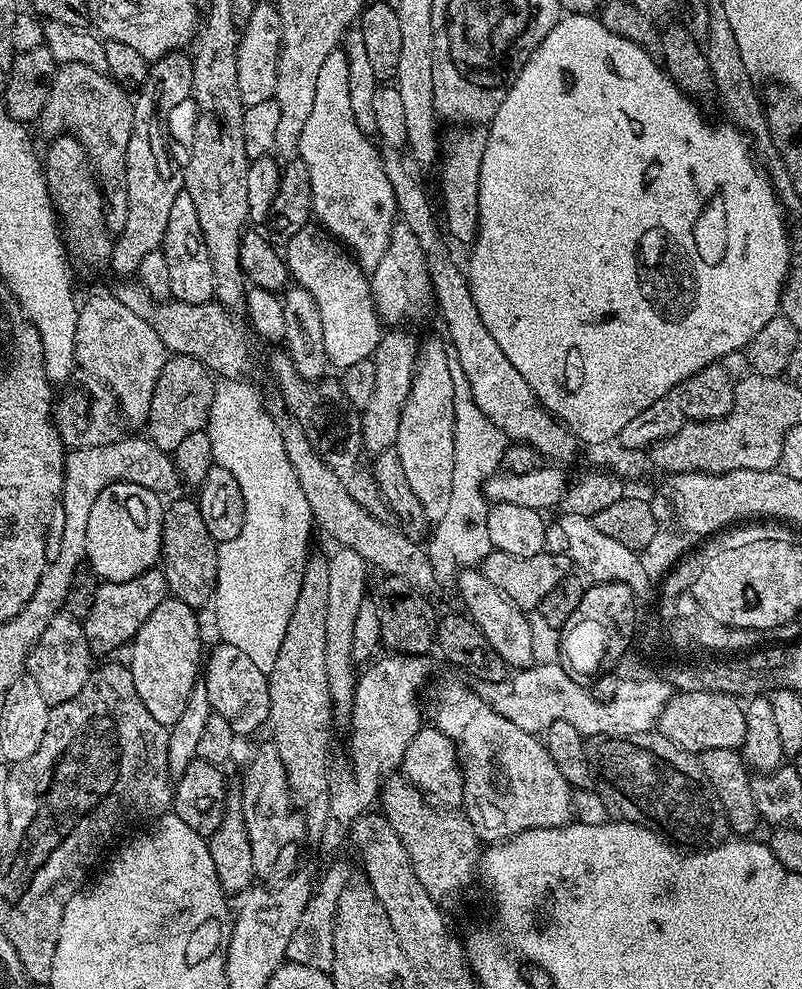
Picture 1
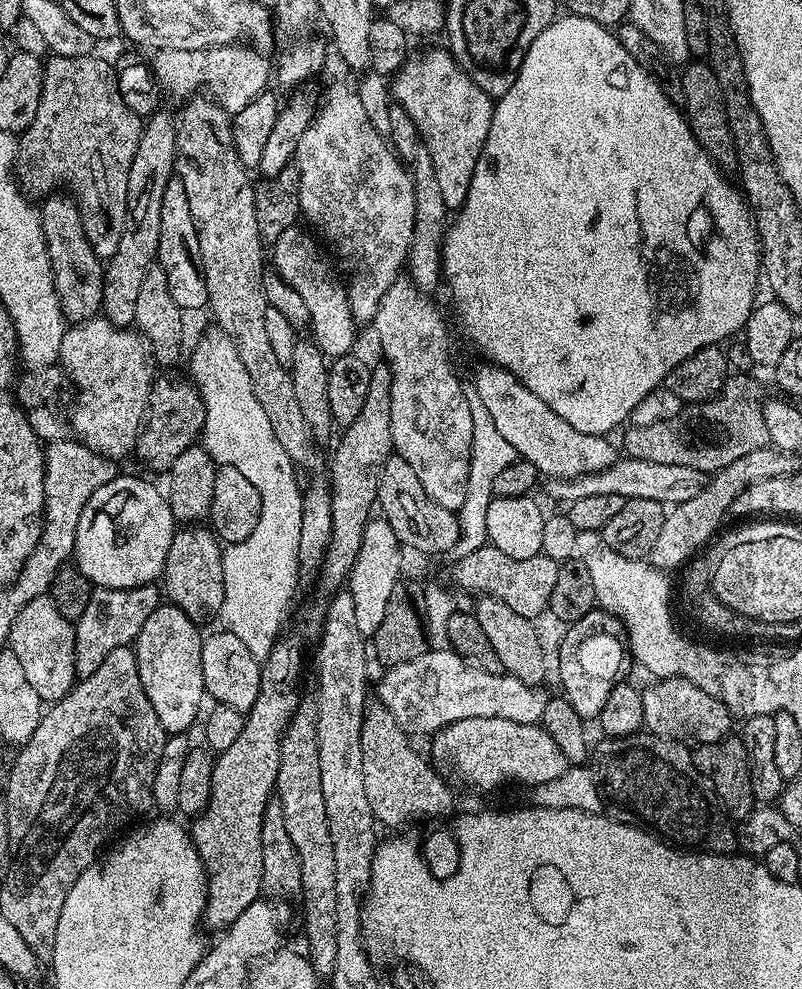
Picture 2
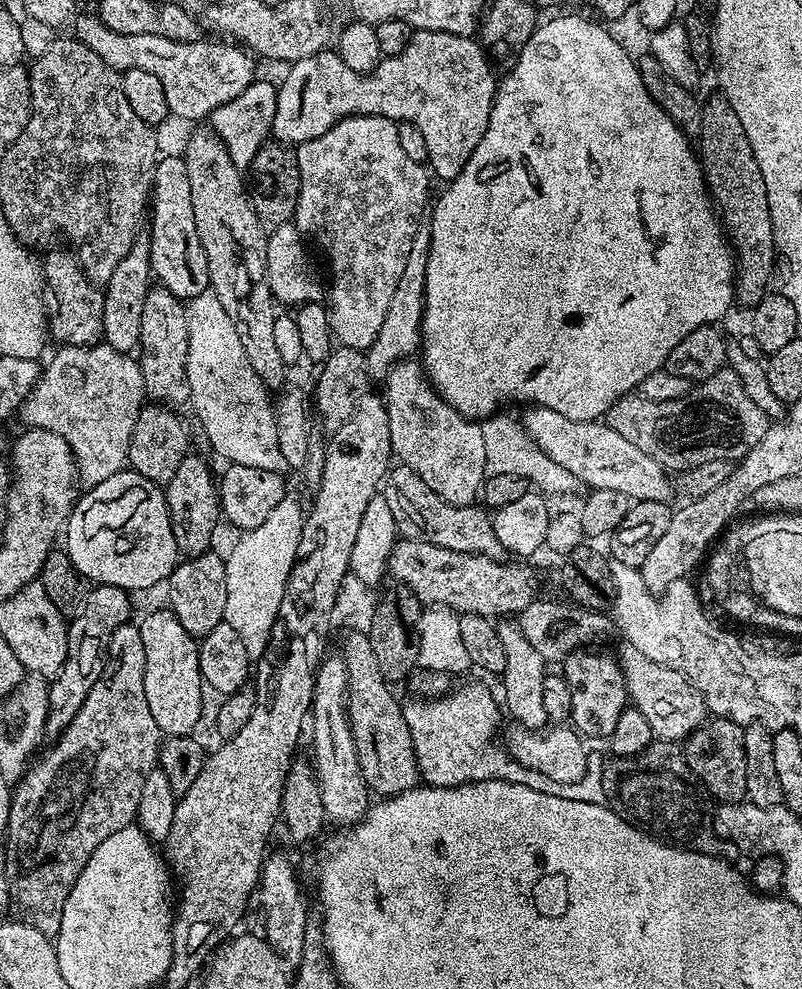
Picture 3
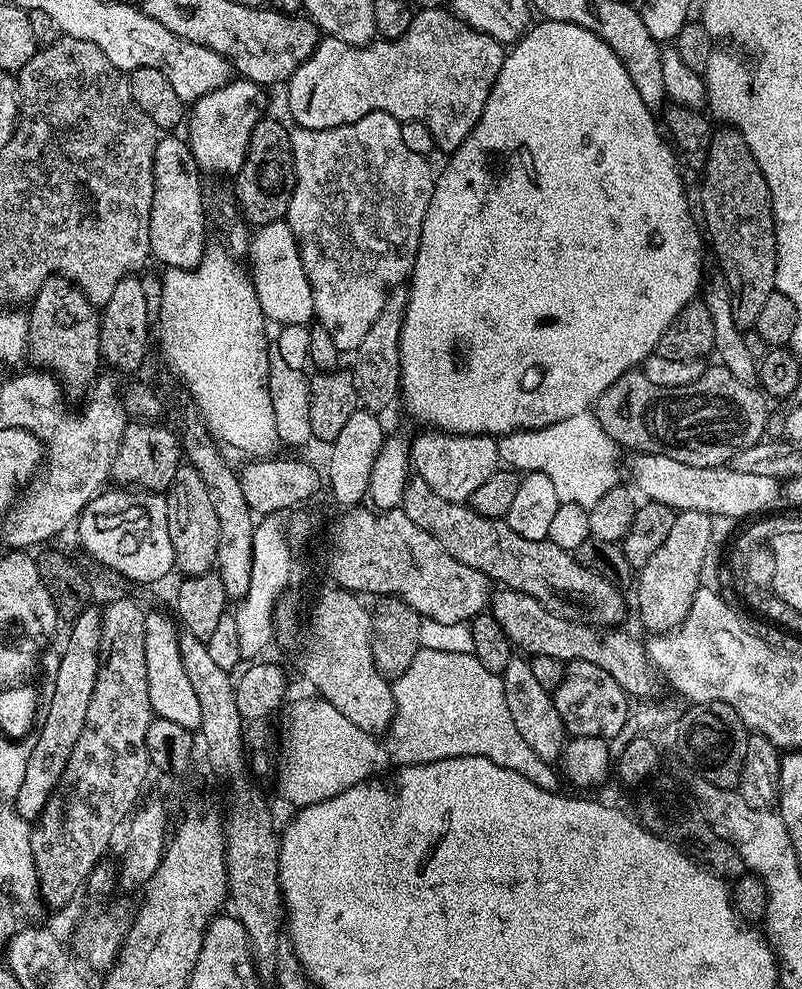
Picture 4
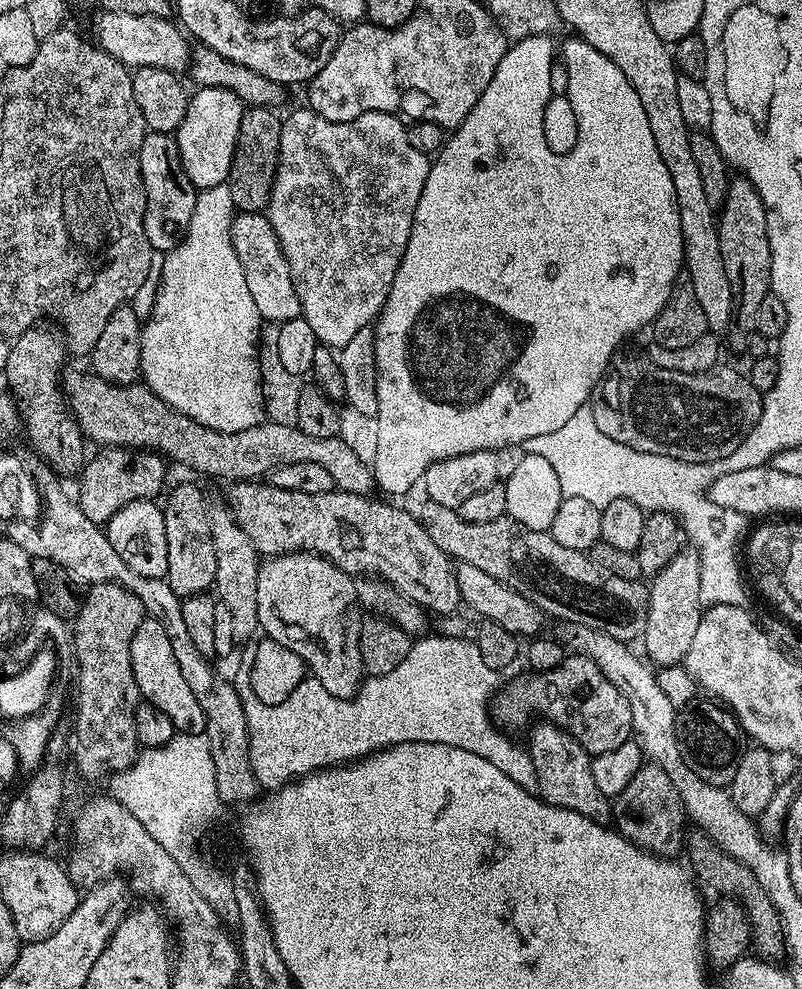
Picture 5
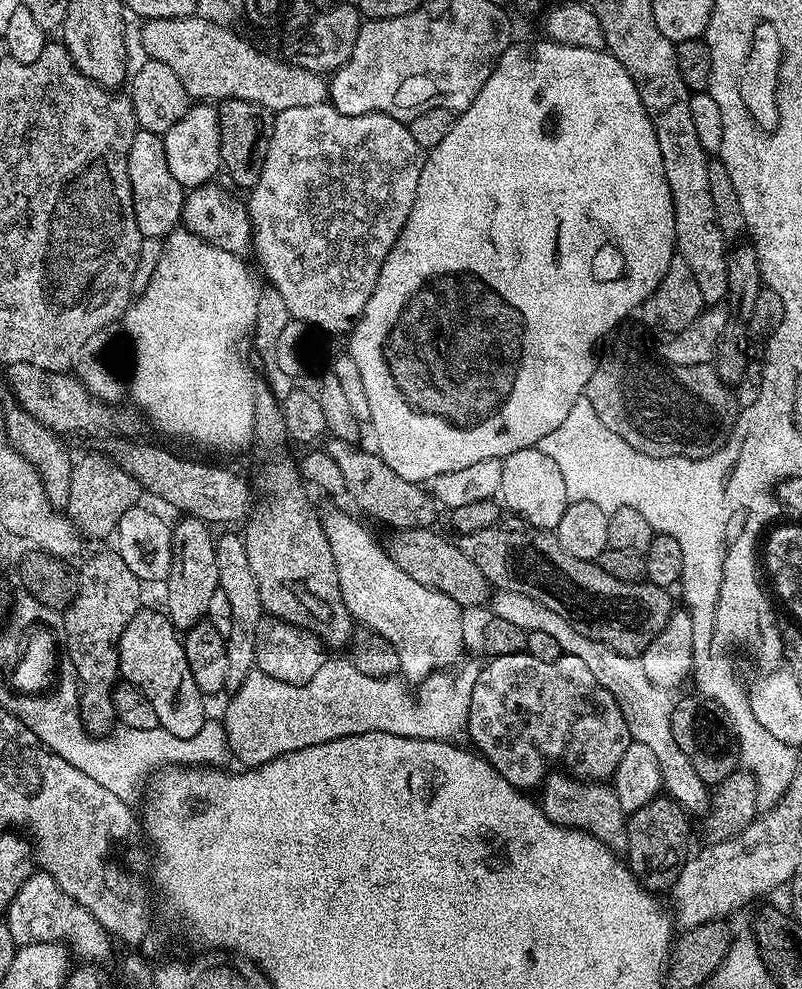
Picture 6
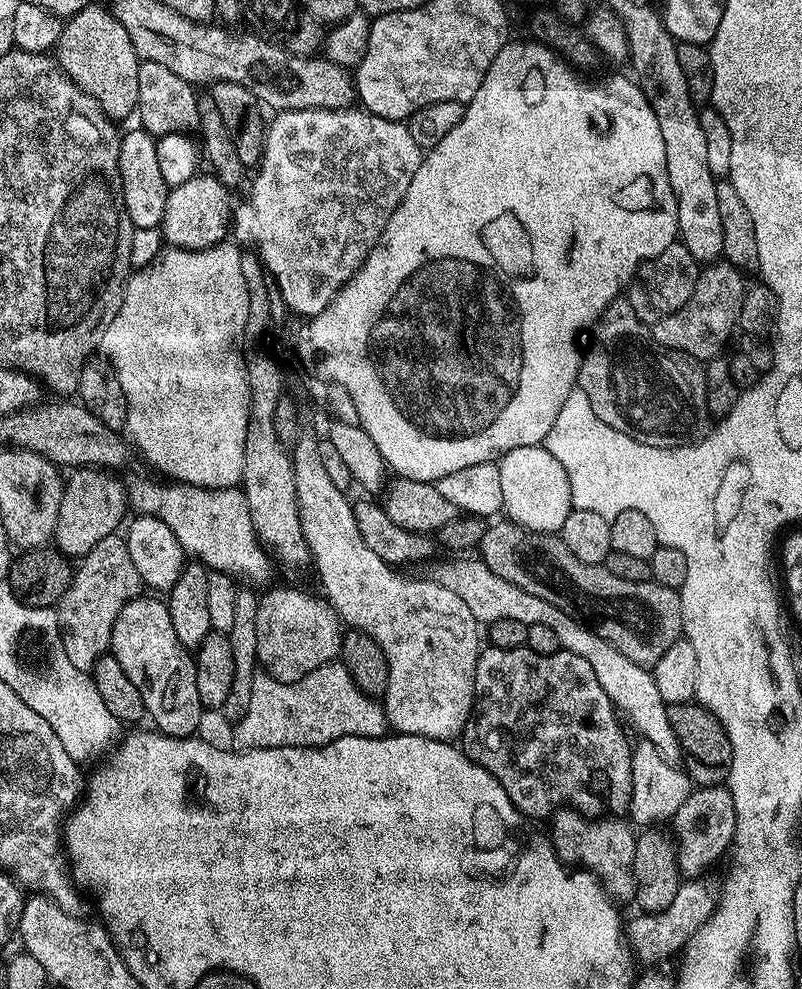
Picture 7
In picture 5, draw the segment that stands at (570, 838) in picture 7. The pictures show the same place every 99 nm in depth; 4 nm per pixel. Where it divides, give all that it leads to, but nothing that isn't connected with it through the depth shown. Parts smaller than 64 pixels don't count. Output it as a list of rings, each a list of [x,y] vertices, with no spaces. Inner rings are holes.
[[[536,723],[531,725],[532,733],[526,739],[526,747],[538,774],[540,799],[550,806],[574,810],[574,814],[582,814],[591,820],[607,821],[610,816],[610,798],[602,794],[602,790],[598,790],[594,783],[590,753],[557,724]]]

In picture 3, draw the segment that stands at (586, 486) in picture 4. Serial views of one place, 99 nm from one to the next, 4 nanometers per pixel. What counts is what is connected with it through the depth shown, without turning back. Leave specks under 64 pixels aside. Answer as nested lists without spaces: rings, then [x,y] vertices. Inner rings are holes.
[[[493,414],[480,424],[482,438],[486,445],[486,473],[518,474],[525,476],[541,493],[572,492],[578,488],[578,481],[570,470],[563,469],[558,462],[554,462],[528,436],[524,428],[514,419],[505,414]],[[537,484],[537,485],[536,485]]]

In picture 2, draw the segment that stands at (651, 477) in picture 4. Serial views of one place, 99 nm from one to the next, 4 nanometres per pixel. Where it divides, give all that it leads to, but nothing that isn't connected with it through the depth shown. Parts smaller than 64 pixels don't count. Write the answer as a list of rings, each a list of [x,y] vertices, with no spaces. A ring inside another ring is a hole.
[[[491,362],[481,363],[474,376],[475,399],[486,407],[495,429],[509,442],[517,455],[533,462],[543,477],[571,479],[604,471],[618,459],[618,453],[605,436],[584,434],[554,413],[538,394],[531,393],[512,372]]]

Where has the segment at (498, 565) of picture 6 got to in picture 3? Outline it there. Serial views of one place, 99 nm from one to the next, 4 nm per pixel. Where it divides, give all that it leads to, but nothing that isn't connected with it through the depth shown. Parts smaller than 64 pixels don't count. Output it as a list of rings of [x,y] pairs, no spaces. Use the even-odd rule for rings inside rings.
[[[403,466],[393,467],[383,481],[382,495],[386,498],[386,506],[390,506],[390,514],[401,537],[429,540],[434,546],[442,546],[446,550],[478,554],[495,560],[505,559],[502,542],[498,542],[489,513],[483,507],[470,504],[454,506],[446,502],[446,498],[438,498],[438,494],[434,494],[434,490],[430,490],[430,486],[426,486],[426,482],[414,474],[414,470]]]

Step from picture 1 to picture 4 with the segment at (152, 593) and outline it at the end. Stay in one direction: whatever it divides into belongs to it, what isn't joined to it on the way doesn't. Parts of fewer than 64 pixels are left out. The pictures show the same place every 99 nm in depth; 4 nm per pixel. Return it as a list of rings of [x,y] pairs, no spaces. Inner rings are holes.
[[[89,606],[86,610],[82,610],[82,614],[78,614],[78,618],[76,620],[71,621],[69,628],[72,629],[68,632],[68,641],[65,642],[64,648],[62,647],[62,651],[60,652],[61,661],[58,665],[58,674],[52,679],[52,689],[46,696],[46,698],[48,698],[48,705],[46,705],[45,708],[43,705],[42,719],[39,721],[38,727],[34,732],[36,741],[33,742],[32,748],[30,744],[30,747],[27,749],[27,756],[25,758],[25,773],[22,779],[22,786],[19,786],[18,794],[14,799],[14,807],[16,809],[16,813],[19,814],[22,819],[29,822],[35,821],[37,817],[39,817],[41,810],[46,806],[46,802],[50,798],[50,794],[58,786],[58,782],[62,778],[62,770],[66,770],[66,762],[70,762],[70,754],[74,754],[74,742],[78,742],[78,738],[82,735],[82,730],[86,726],[86,710],[90,710],[90,697],[94,695],[94,682],[96,681],[98,670],[100,669],[100,657],[102,655],[100,650],[100,613],[101,609],[99,607],[96,608],[96,606]]]

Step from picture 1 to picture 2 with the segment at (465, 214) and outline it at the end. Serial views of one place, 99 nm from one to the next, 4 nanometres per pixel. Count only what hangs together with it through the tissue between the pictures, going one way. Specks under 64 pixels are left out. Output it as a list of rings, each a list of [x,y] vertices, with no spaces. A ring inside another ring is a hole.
[[[447,47],[428,48],[421,56],[413,55],[390,80],[391,99],[401,104],[418,126],[422,146],[434,158],[438,170],[438,187],[450,210],[459,210],[470,192],[470,178],[482,154],[494,107],[493,97],[487,96],[460,68]]]

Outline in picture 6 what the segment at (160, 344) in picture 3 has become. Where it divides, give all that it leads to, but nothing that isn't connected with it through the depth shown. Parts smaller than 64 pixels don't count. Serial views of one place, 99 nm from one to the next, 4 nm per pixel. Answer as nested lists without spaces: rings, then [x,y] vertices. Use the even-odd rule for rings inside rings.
[[[228,530],[225,536],[215,537],[215,557],[218,560],[218,574],[220,591],[226,594],[230,603],[230,614],[233,621],[230,624],[230,634],[225,637],[227,642],[227,658],[229,659],[229,673],[226,678],[227,693],[233,694],[241,688],[242,682],[256,665],[258,626],[265,617],[265,610],[259,597],[258,584],[254,579],[254,572],[250,567],[250,560],[246,556],[243,535]]]

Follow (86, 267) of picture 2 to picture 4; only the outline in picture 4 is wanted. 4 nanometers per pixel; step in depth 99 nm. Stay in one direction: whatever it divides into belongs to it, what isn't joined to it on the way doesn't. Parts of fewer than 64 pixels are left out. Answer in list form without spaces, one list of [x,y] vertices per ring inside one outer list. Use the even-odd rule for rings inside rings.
[[[52,276],[38,290],[36,297],[30,302],[26,312],[28,318],[28,351],[27,355],[37,369],[53,373],[61,385],[88,384],[97,379],[96,367],[101,367],[100,355],[100,312],[97,305],[91,304],[81,288],[76,287],[71,280],[62,276]]]

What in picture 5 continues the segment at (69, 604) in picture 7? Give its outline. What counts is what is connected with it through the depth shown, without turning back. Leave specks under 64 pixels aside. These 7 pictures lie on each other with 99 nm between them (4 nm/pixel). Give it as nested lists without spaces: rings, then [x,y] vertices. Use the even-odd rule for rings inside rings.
[[[93,584],[83,593],[70,643],[76,647],[76,672],[80,675],[76,684],[76,764],[88,780],[103,776],[104,780],[124,771],[138,755],[134,710],[142,697],[130,666],[130,642],[145,618],[142,602],[121,584]]]

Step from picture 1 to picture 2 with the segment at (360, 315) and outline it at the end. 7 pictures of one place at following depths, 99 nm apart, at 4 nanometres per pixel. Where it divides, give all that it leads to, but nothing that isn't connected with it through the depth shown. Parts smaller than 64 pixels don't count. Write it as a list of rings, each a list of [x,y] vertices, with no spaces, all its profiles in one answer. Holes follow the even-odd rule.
[[[297,226],[282,230],[282,234],[270,248],[271,267],[282,279],[290,282],[290,286],[294,286],[294,290],[298,290],[299,296],[305,300],[306,310],[310,310],[308,321],[311,339],[324,351],[325,357],[347,356],[353,351],[352,343],[355,342],[358,331],[358,325],[350,310],[348,293],[345,285],[339,284],[332,277],[323,254],[312,241],[313,233],[303,232],[302,228]]]

